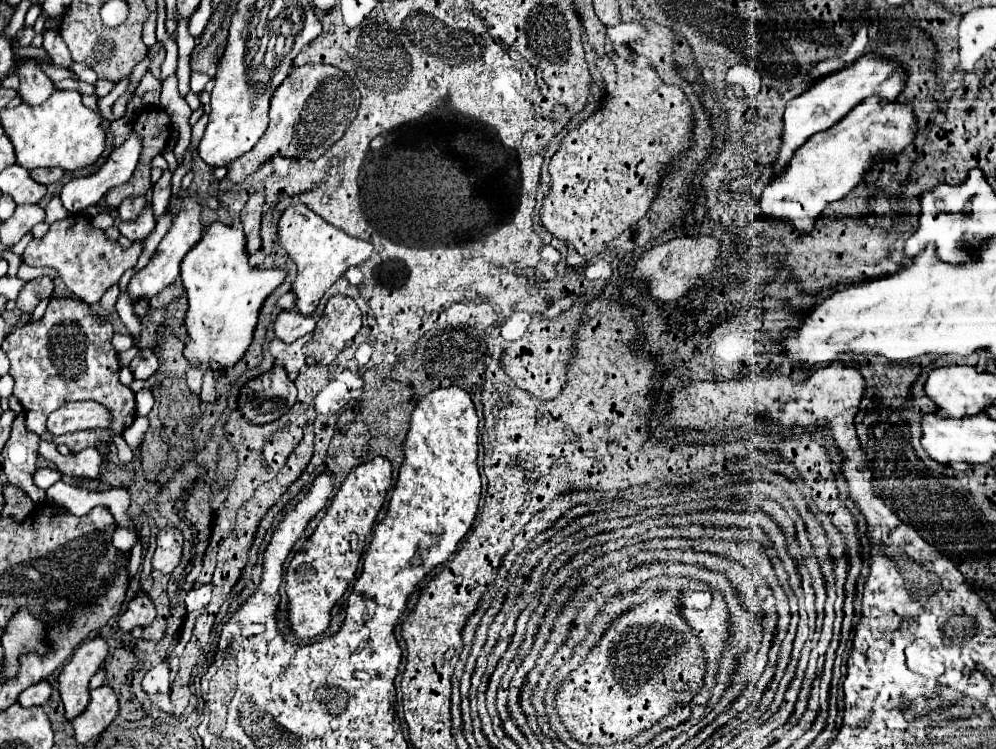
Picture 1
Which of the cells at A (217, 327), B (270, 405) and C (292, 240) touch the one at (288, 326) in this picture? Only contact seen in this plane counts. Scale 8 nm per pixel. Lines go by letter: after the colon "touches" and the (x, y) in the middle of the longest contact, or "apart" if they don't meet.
A: apart
B: apart
C: touches (301, 312)

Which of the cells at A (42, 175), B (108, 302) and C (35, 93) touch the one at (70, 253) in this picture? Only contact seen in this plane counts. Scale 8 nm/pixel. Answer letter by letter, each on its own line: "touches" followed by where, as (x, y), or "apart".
A: apart
B: touches (106, 291)
C: apart

